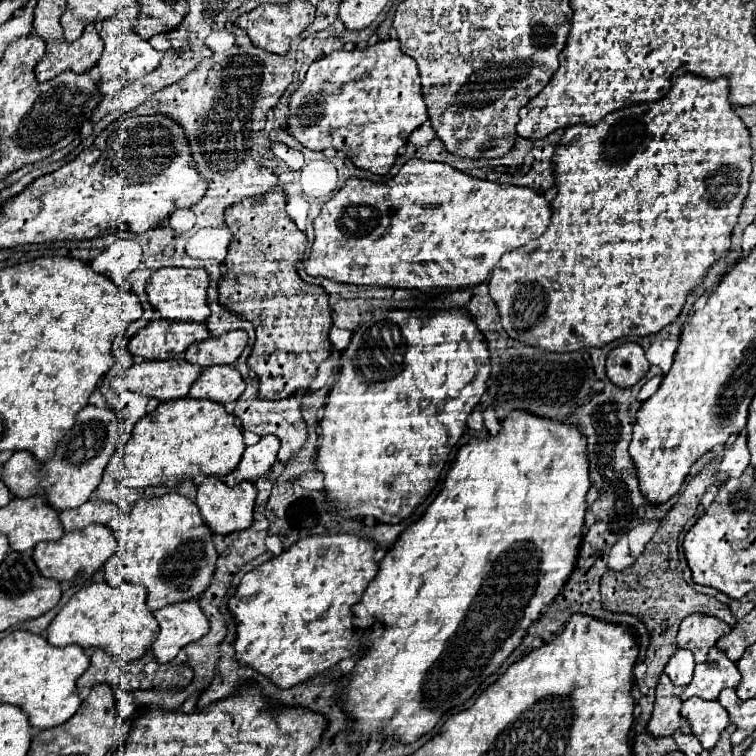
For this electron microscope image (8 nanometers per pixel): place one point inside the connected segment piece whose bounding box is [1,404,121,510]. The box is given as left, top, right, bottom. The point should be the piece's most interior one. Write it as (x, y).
(70, 477)

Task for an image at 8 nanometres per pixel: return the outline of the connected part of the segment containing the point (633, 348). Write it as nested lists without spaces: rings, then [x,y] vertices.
[[[625,342],[607,356],[607,376],[613,384],[623,388],[637,384],[647,374],[649,366],[643,348],[635,342]]]

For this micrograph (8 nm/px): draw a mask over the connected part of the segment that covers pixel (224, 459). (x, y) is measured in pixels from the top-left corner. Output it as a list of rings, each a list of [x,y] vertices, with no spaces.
[[[181,398],[181,402],[161,402],[153,412],[145,414],[137,426],[133,426],[133,434],[125,444],[125,478],[123,486],[127,488],[147,488],[147,486],[161,486],[171,480],[185,480],[195,478],[201,474],[207,476],[227,476],[241,460],[245,452],[245,442],[241,428],[235,426],[235,416],[225,410],[219,402],[209,400],[195,400],[195,398]]]

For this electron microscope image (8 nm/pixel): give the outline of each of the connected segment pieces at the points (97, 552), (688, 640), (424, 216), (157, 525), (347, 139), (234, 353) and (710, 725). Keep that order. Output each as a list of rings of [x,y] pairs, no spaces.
[[[93,524],[93,526],[87,526],[85,530],[65,532],[63,538],[59,538],[57,542],[37,544],[33,548],[33,560],[45,578],[55,578],[59,582],[69,582],[69,584],[83,584],[107,562],[107,558],[115,550],[117,550],[117,538],[111,532],[111,528]]]
[[[693,614],[681,622],[677,642],[679,642],[679,648],[687,648],[693,652],[695,662],[705,662],[709,648],[715,646],[715,642],[729,630],[731,626],[725,624],[721,618]]]
[[[411,158],[401,166],[397,176],[393,176],[387,182],[349,178],[337,190],[337,194],[327,204],[323,204],[321,214],[313,220],[315,244],[313,244],[311,254],[307,258],[305,270],[307,270],[309,276],[325,276],[325,278],[335,280],[335,282],[361,284],[361,286],[393,286],[393,288],[421,288],[421,290],[437,288],[437,286],[443,286],[443,288],[475,286],[475,284],[487,280],[489,272],[501,260],[503,254],[507,254],[507,252],[511,252],[519,246],[525,246],[533,238],[539,238],[545,232],[545,228],[549,226],[549,220],[551,220],[551,206],[537,190],[525,190],[523,186],[501,186],[501,184],[495,184],[495,182],[485,182],[485,180],[473,178],[465,172],[459,172],[459,170],[455,170],[455,168],[451,168],[449,164],[443,164],[443,162],[429,162],[429,160]]]
[[[181,494],[143,498],[131,510],[131,520],[133,528],[121,558],[121,580],[143,584],[149,592],[147,604],[151,610],[199,598],[211,582],[217,550],[213,532],[205,526],[197,504]]]
[[[393,38],[379,40],[365,50],[335,50],[319,60],[315,60],[305,76],[305,82],[291,96],[291,114],[289,114],[289,132],[311,150],[337,148],[347,158],[355,162],[355,166],[371,170],[375,174],[387,174],[397,158],[399,148],[407,142],[411,132],[419,128],[429,116],[427,106],[421,94],[421,82],[417,64],[411,56],[401,52],[401,44]]]
[[[231,330],[229,334],[221,334],[223,338],[205,338],[205,342],[195,342],[185,350],[185,360],[199,364],[199,366],[213,366],[213,364],[233,364],[247,344],[247,334],[243,330]]]
[[[689,698],[683,702],[681,714],[689,720],[693,734],[699,738],[705,750],[711,750],[717,744],[721,732],[729,724],[729,712],[717,700]]]

